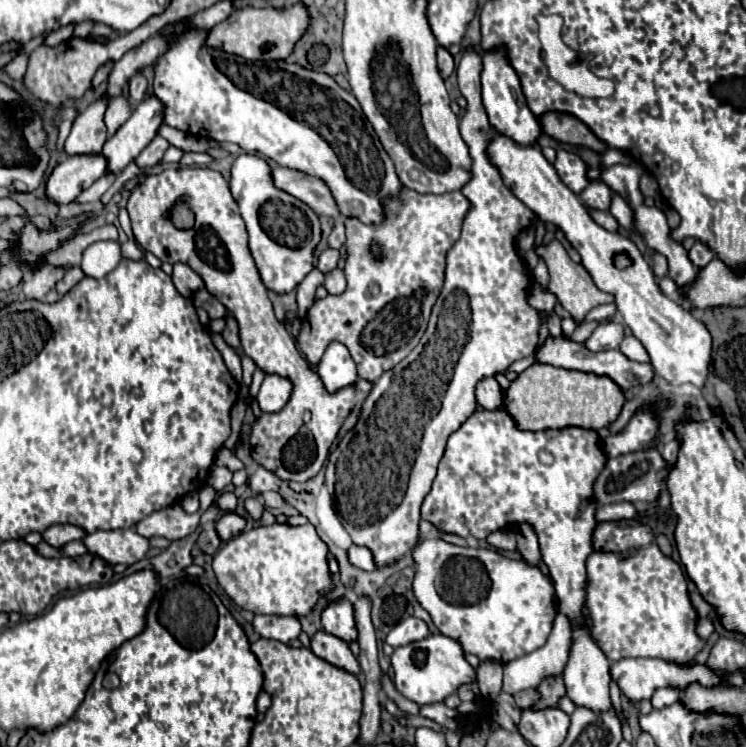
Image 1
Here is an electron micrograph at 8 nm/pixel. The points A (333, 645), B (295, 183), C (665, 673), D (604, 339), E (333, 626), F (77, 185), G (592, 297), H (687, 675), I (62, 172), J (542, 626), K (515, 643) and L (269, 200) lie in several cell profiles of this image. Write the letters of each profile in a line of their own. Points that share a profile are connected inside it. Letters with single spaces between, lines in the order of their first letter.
A
B
C H
D
E
F I
G
J K
L

